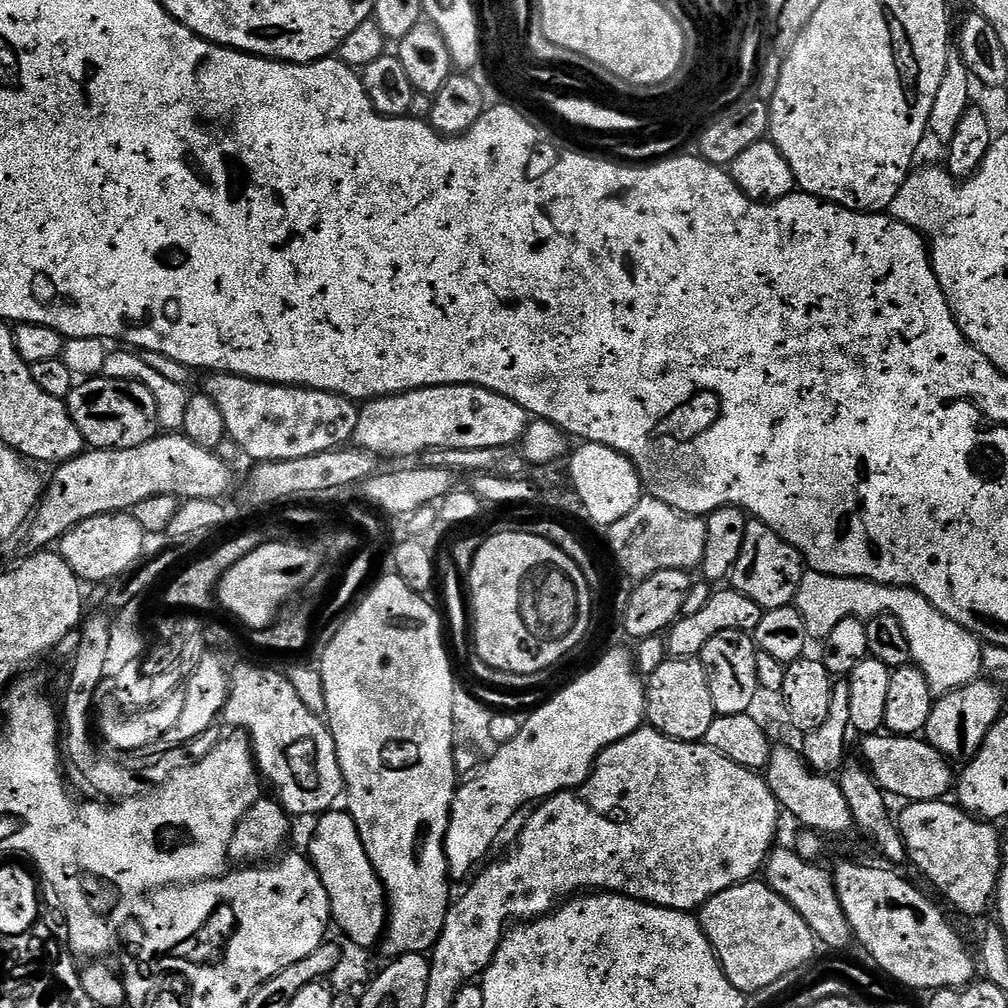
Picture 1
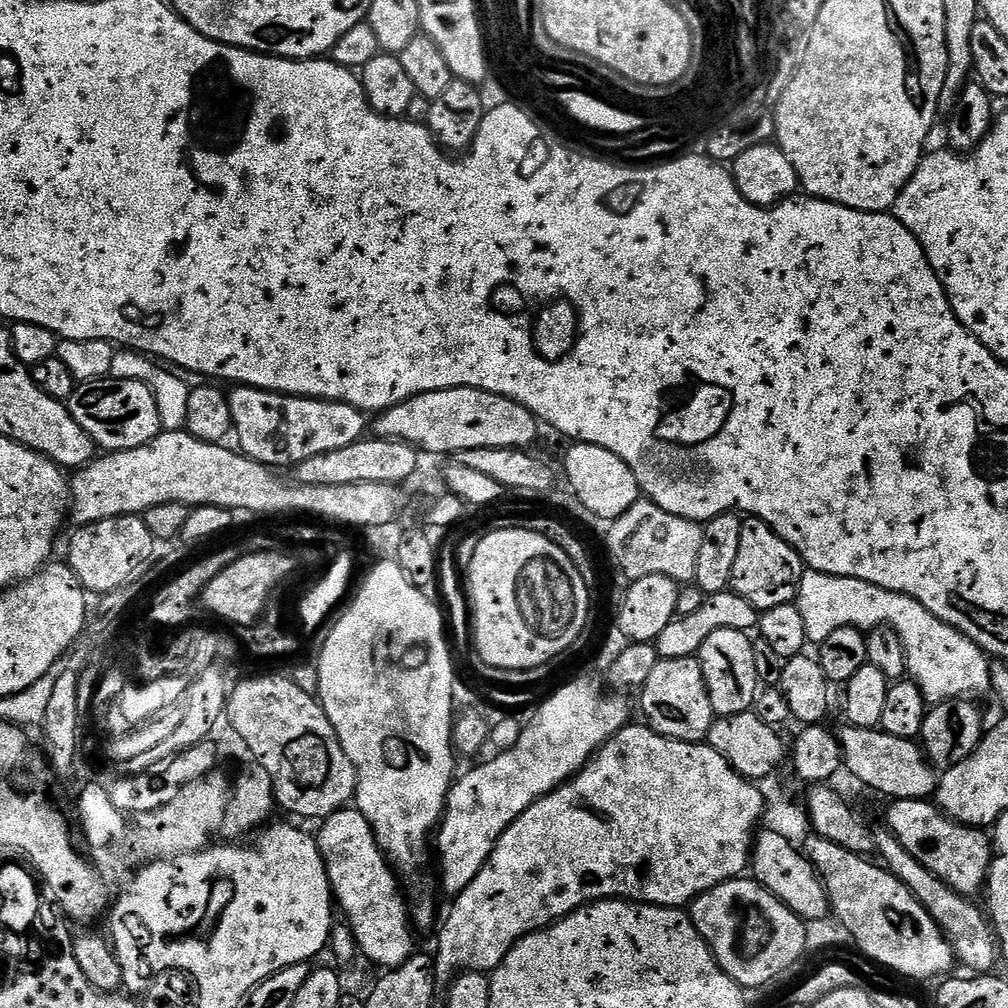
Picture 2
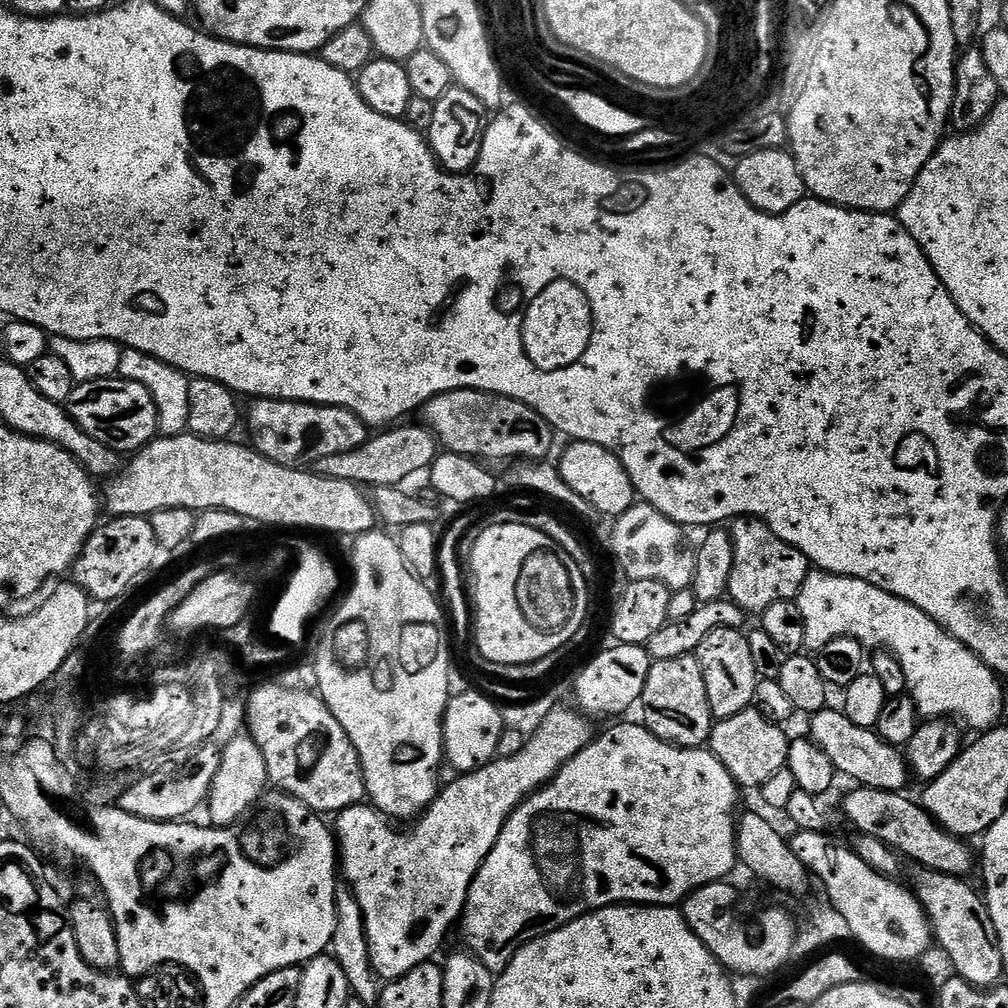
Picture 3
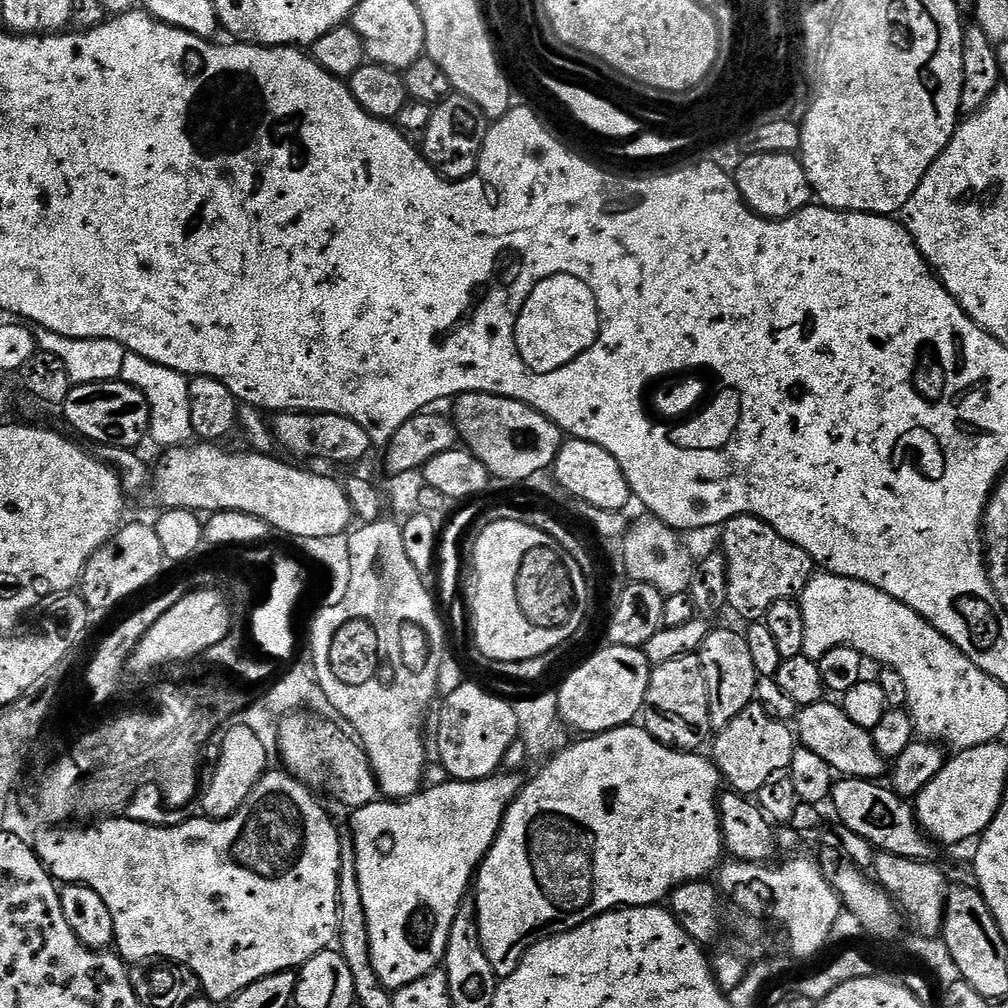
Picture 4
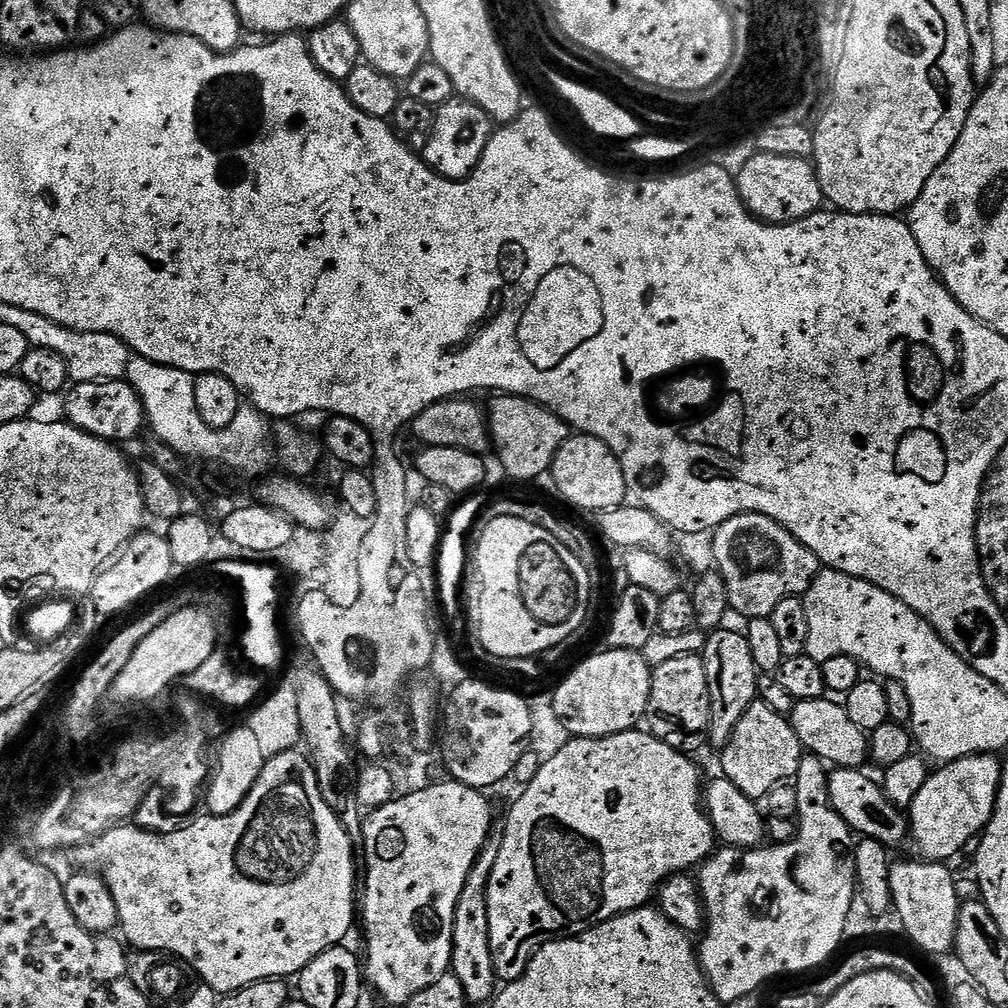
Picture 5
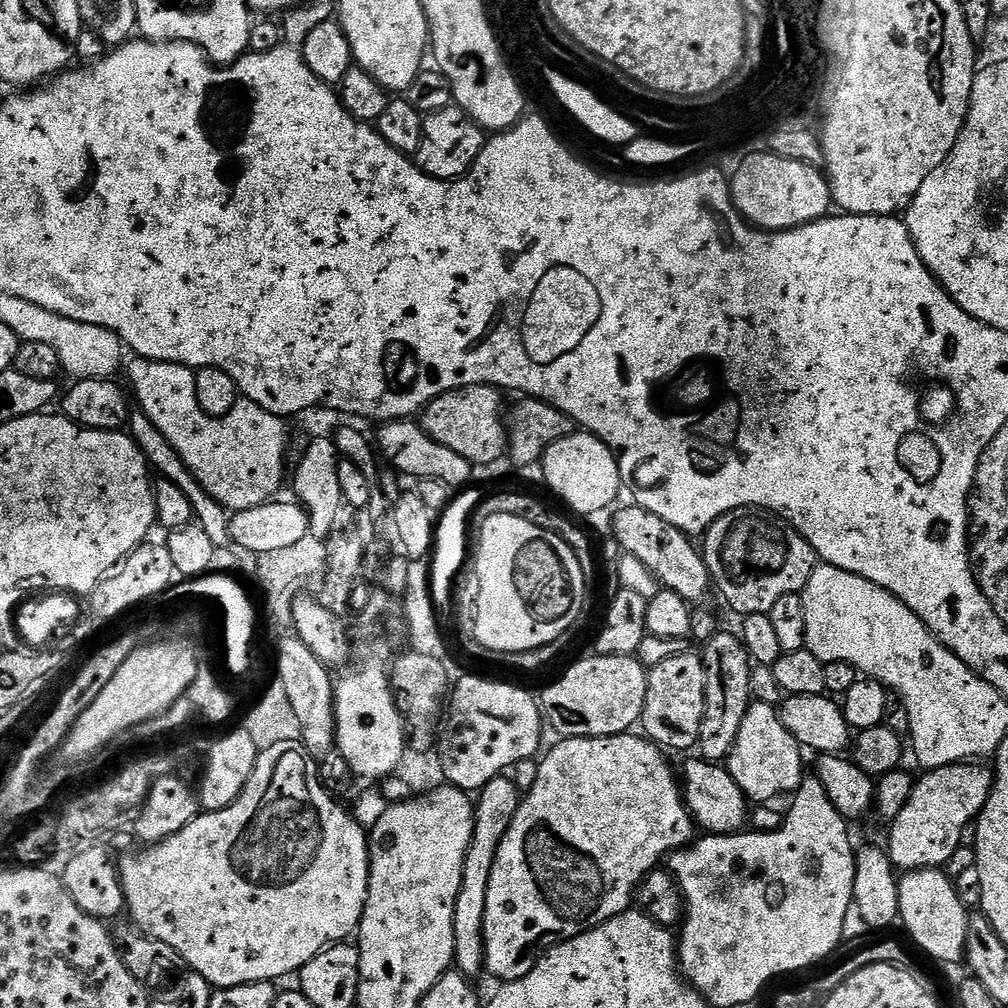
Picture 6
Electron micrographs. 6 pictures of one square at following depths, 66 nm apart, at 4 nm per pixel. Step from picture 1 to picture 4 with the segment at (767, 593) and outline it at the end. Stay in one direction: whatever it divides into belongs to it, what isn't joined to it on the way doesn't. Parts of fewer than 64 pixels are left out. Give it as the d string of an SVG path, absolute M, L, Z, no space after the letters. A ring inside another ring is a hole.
M736 516L722 526L719 547L728 571L728 608L752 622L767 617L774 602L799 597L814 575L812 556L782 538L774 526L757 516Z

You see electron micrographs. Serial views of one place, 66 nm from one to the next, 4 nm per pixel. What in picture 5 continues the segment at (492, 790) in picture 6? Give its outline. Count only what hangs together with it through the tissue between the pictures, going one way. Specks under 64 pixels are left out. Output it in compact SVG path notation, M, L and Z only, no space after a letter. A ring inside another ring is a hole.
M489 839L484 849L474 862L466 878L466 886L462 886L462 894L458 894L458 906L454 906L454 926L452 927L452 966L451 975L461 983L464 997L469 1005L487 1005L498 991L498 977L494 970L494 962L490 954L490 916L488 914L488 879L492 873L492 861L500 848L499 839Z

